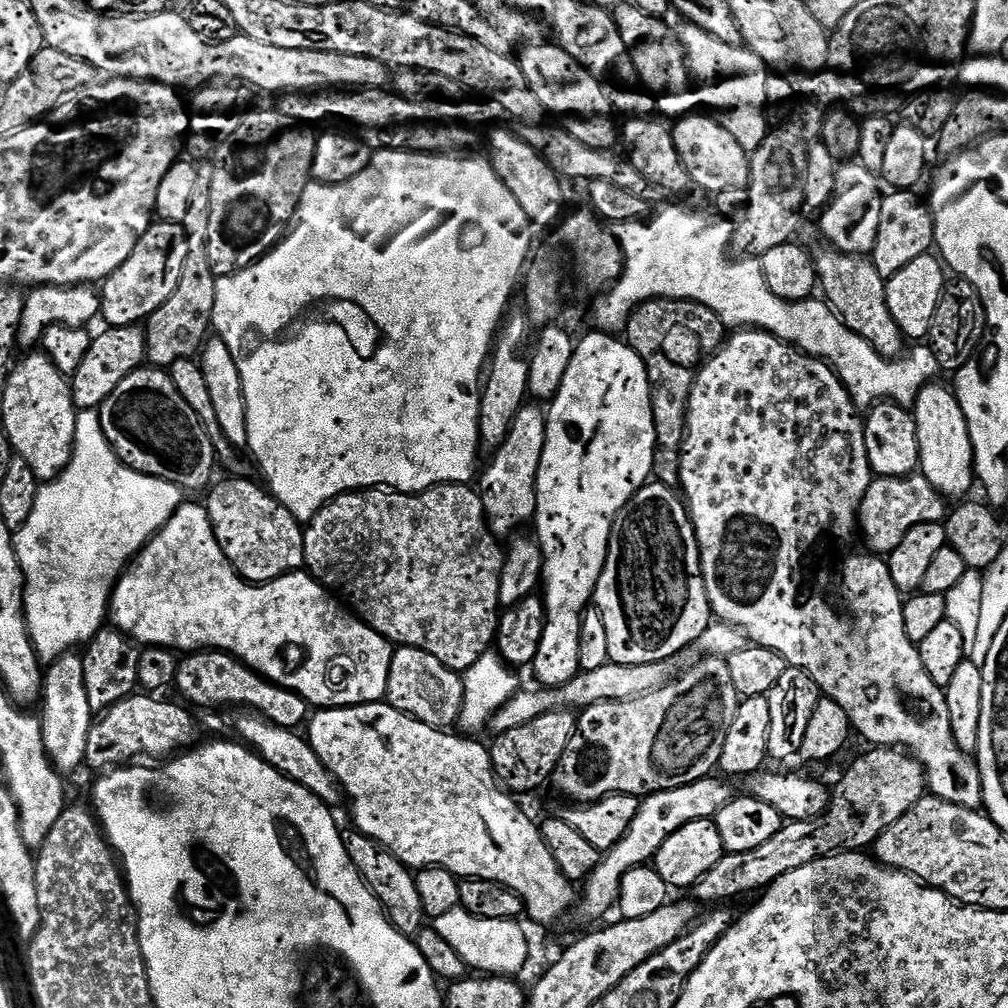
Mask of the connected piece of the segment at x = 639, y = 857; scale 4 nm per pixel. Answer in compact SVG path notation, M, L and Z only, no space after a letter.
M715 775L705 776L698 782L690 782L686 786L678 786L674 790L665 792L655 792L653 796L646 796L640 800L640 809L634 818L634 822L629 824L626 834L620 839L610 851L603 853L598 862L598 866L588 879L583 881L582 892L588 895L588 900L594 907L608 908L617 903L620 899L620 887L622 878L630 870L647 865L655 857L656 852L666 842L670 834L682 830L695 820L712 820L734 798L734 791L727 779L719 778Z

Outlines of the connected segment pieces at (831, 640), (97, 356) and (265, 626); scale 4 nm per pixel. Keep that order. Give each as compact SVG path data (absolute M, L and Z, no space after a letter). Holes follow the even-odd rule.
M736 330L725 339L724 343L716 349L715 353L703 361L702 367L695 373L692 389L688 395L688 411L684 413L684 439L680 442L680 482L683 499L692 529L696 532L696 541L700 547L700 574L704 578L706 594L712 607L712 615L717 621L732 624L737 630L744 633L753 645L762 648L772 648L794 668L801 668L810 679L820 688L827 699L838 702L842 710L846 710L849 725L856 728L869 740L872 746L899 746L907 750L924 768L926 788L929 793L942 798L951 804L960 804L964 808L976 808L978 793L980 792L980 769L975 759L969 753L962 751L958 742L954 742L954 732L950 726L950 710L946 706L944 689L940 688L926 674L926 666L922 666L922 658L917 645L906 638L906 624L902 622L902 610L905 597L894 586L890 578L887 559L876 554L865 554L863 551L852 552L844 556L832 572L840 576L828 584L828 592L816 596L813 600L800 601L800 576L804 572L804 563L812 552L815 544L823 540L848 540L858 528L858 513L863 496L872 484L874 473L868 455L866 454L866 438L864 437L864 421L861 413L856 413L858 406L852 400L852 395L840 381L840 375L832 369L827 360L817 360L807 355L799 348L787 344L769 332L759 330ZM744 576L757 576L761 588L752 592L748 597L748 580Z
M131 324L121 328L105 327L103 331L93 335L90 350L86 350L86 358L82 358L82 366L78 366L70 378L72 401L78 410L98 410L102 402L118 390L118 382L141 367L148 355L148 337L143 327Z
M186 502L172 516L168 527L153 536L144 551L132 561L124 570L124 575L120 577L112 592L112 603L110 605L111 627L123 632L125 636L131 638L137 645L151 646L154 648L170 648L179 650L184 654L191 654L197 650L215 650L217 652L228 652L236 659L252 669L253 672L260 673L266 679L277 684L280 688L285 688L291 692L296 692L301 698L317 709L325 708L353 708L359 704L379 704L388 694L388 675L390 674L390 662L394 645L391 640L387 640L382 634L378 634L370 625L357 618L329 589L325 588L316 579L308 575L307 571L287 572L284 576L279 576L277 580L272 580L268 584L249 584L232 569L229 560L225 560L222 554L222 546L216 544L214 530L208 523L207 511L202 510L196 504Z

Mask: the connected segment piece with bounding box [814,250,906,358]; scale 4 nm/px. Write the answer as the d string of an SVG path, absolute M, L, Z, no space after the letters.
M827 250L814 256L814 265L818 277L818 288L829 308L839 320L854 334L858 334L879 356L896 358L905 351L905 337L893 322L886 306L885 277L878 274L871 259L864 256L848 256L844 252Z

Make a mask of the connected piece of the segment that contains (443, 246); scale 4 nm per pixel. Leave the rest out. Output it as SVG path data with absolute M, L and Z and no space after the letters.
M380 150L373 155L372 161L358 174L358 178L350 178L350 182L345 184L318 184L309 183L308 189L302 194L300 204L296 207L296 219L287 229L286 235L271 252L267 252L261 260L251 264L249 268L243 268L241 272L236 272L233 276L222 276L216 282L216 297L214 298L214 314L212 315L212 328L215 335L230 350L234 362L238 362L238 374L242 374L242 390L246 398L246 422L248 423L248 446L247 451L252 452L256 459L256 464L260 467L260 472L264 475L263 483L267 491L271 492L273 498L294 518L301 522L313 520L319 508L324 507L328 501L336 496L343 496L346 492L359 492L365 488L387 488L394 492L424 492L427 488L433 488L439 484L467 484L473 483L477 475L476 451L481 451L482 445L480 436L480 413L478 411L478 380L476 384L476 371L483 369L486 364L486 348L484 344L491 345L494 337L505 319L506 311L504 307L508 304L508 299L512 296L512 283L521 279L522 273L530 259L532 248L532 232L530 222L526 218L526 210L518 206L514 196L502 186L502 182L497 178L487 159L467 160L469 157L464 154L445 154L442 156L431 156L425 152L397 152L395 150Z

